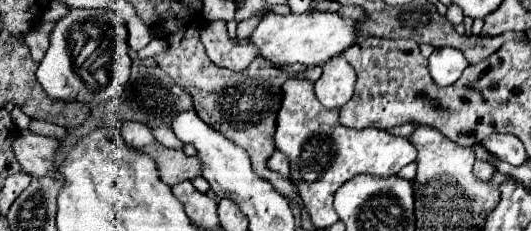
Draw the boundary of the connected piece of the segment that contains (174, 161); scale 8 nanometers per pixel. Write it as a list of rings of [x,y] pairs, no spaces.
[[[153,142],[153,144],[141,146],[137,150],[141,154],[151,156],[155,160],[157,170],[159,170],[159,178],[167,186],[173,186],[173,184],[183,182],[183,180],[193,180],[195,176],[199,176],[199,162],[197,162],[197,158],[195,156],[187,158],[181,148],[169,150],[169,148],[163,148],[161,144]]]

